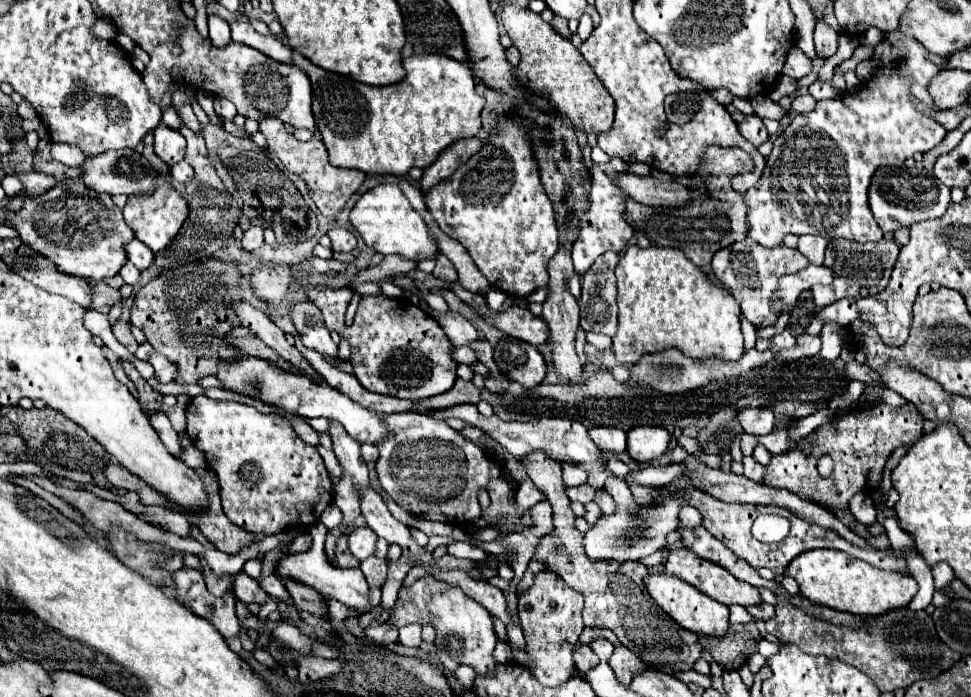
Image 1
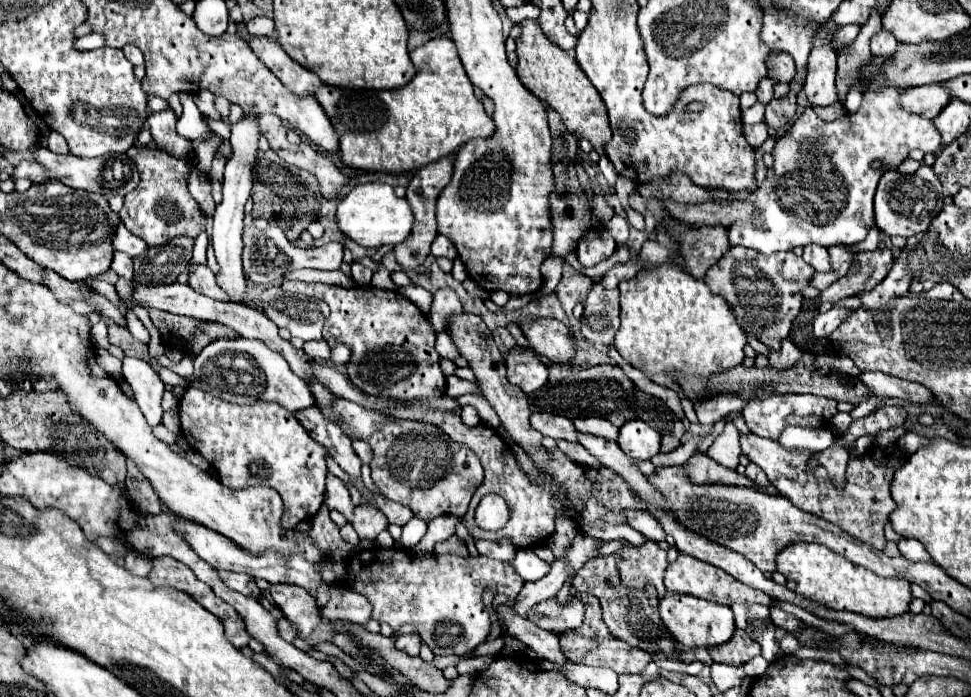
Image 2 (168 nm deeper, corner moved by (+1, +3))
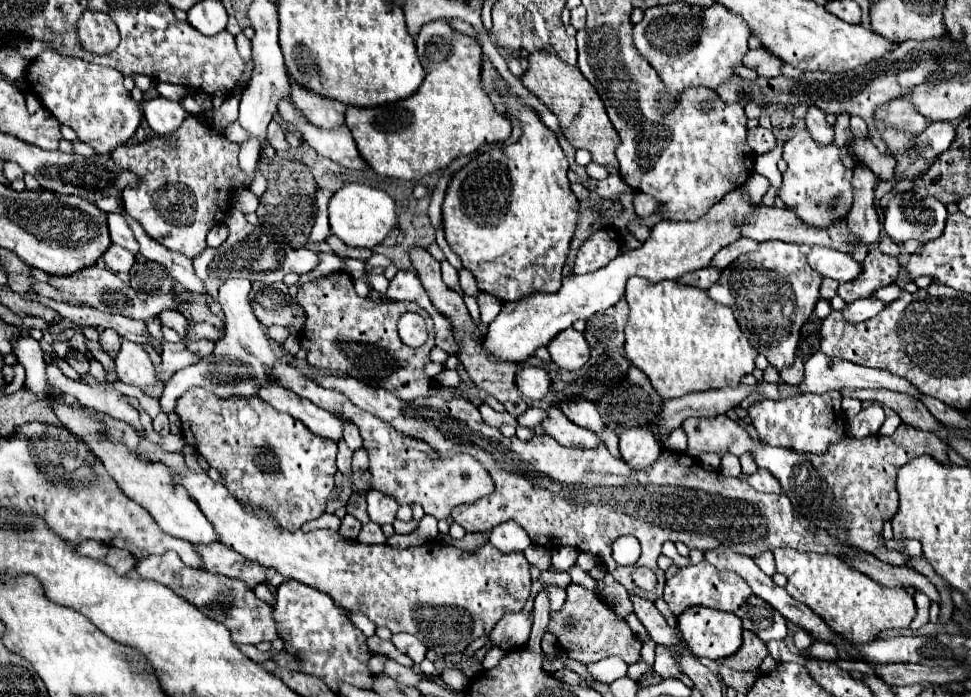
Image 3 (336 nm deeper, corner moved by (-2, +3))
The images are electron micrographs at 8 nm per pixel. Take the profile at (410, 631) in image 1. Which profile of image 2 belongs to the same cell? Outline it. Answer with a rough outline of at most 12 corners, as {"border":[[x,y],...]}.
{"border":[[401,635],[395,647],[407,655],[417,657],[419,635]]}

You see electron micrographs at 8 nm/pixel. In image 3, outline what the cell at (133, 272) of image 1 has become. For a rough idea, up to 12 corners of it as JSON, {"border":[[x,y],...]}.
{"border":[[112,245],[102,255],[108,269],[128,273],[134,255],[120,245]]}

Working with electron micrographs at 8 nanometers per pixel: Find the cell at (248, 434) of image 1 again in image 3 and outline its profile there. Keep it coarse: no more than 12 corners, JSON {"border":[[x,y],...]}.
{"border":[[192,387],[182,435],[280,527],[324,513],[336,443]]}

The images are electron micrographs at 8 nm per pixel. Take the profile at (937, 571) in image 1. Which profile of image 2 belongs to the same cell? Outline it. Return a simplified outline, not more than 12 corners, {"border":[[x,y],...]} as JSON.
{"border":[[901,539],[897,549],[909,561],[931,561],[923,543]]}

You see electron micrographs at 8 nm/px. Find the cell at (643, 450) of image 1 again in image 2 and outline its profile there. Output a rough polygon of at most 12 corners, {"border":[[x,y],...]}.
{"border":[[627,421],[617,443],[631,459],[659,453],[661,435],[645,421]]}

